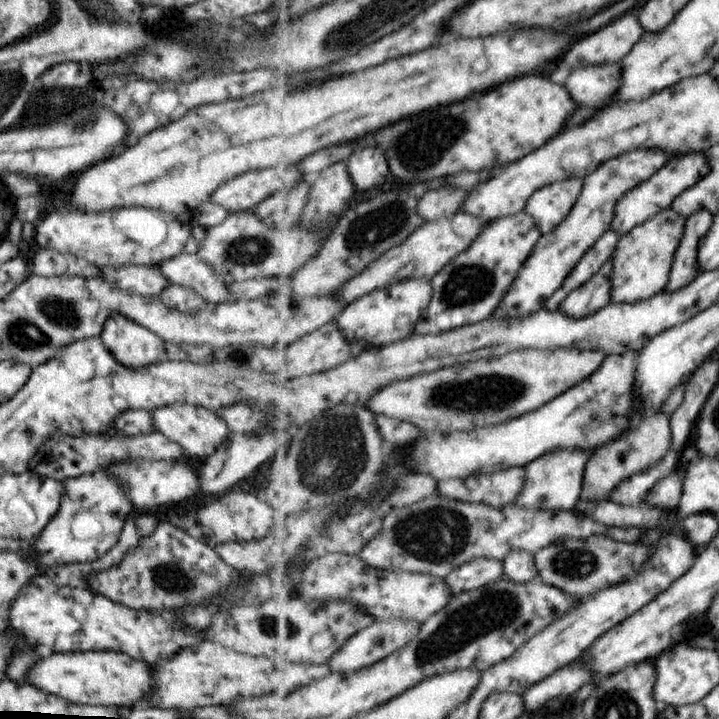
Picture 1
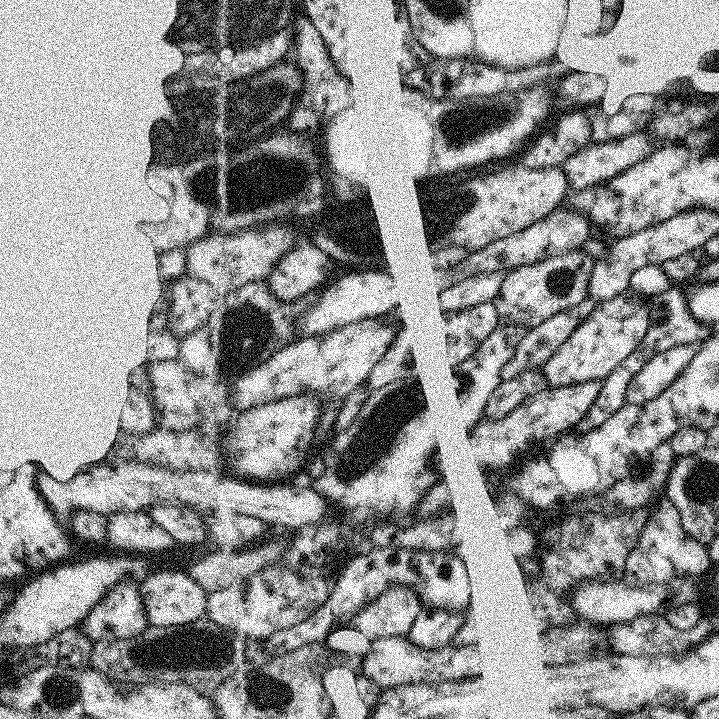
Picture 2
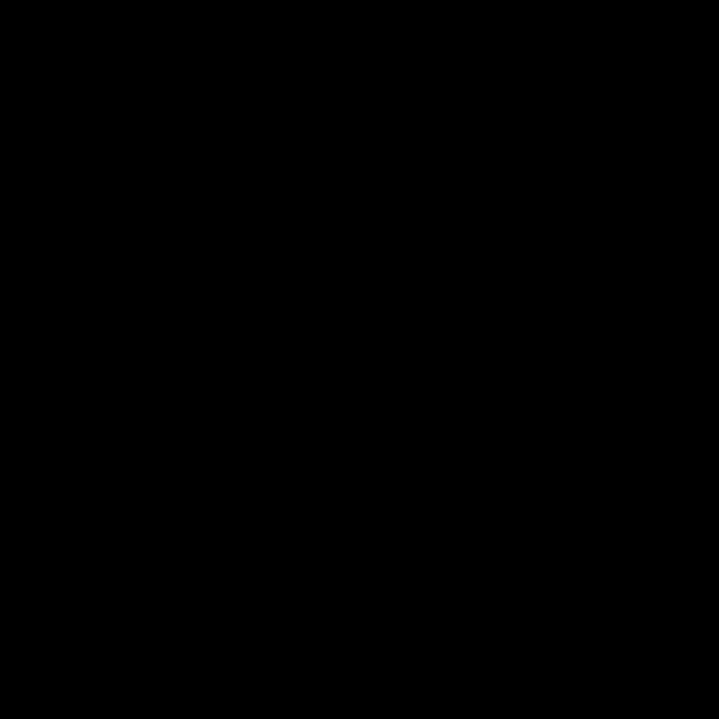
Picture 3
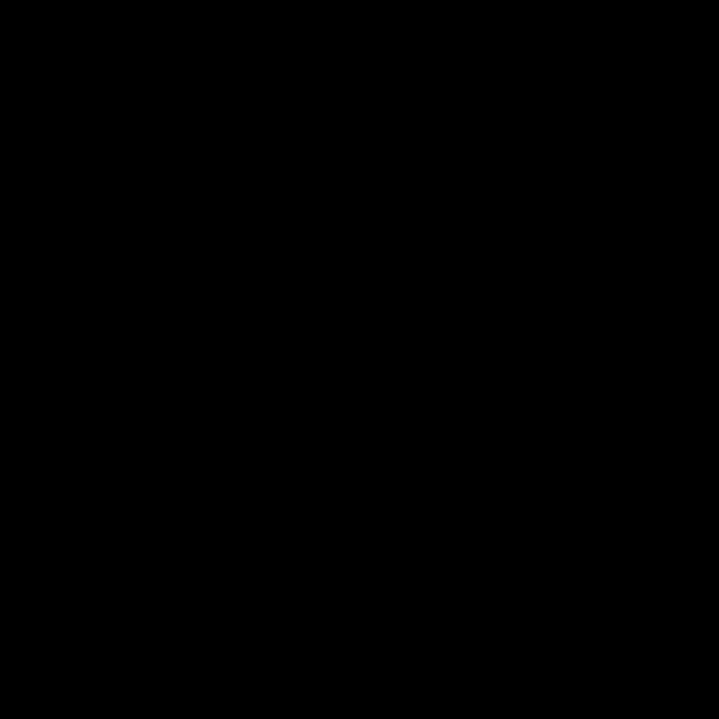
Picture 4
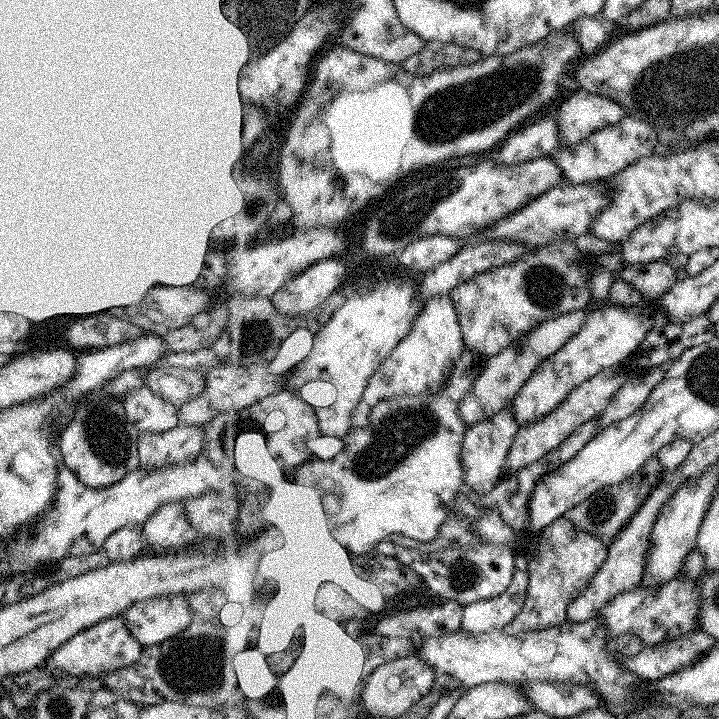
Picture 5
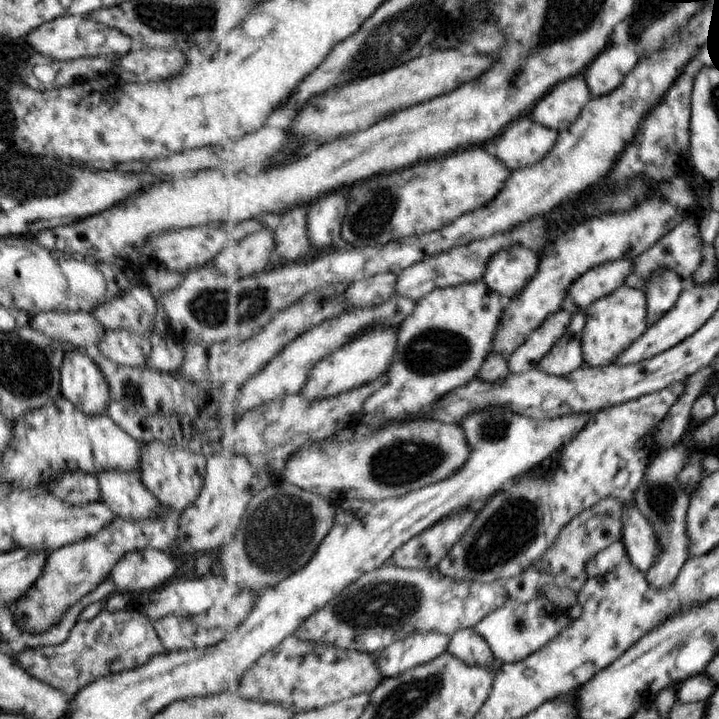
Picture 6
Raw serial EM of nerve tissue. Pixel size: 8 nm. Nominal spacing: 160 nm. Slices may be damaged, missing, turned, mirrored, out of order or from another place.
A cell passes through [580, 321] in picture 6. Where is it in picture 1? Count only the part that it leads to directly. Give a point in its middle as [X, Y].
[597, 295]

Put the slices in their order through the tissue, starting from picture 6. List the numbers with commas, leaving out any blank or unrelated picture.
6, 1, 2, 5

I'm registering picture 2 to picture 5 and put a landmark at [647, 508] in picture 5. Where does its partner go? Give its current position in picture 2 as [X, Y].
[669, 503]

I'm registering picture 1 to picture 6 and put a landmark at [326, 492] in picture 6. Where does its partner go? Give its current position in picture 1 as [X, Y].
[377, 411]

